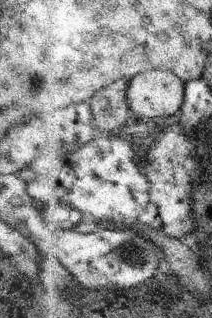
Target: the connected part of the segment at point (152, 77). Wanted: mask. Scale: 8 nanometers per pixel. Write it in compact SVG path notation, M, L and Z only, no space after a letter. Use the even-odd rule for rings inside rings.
M152 68L130 83L129 97L130 107L142 117L175 116L184 107L186 83L175 70Z

